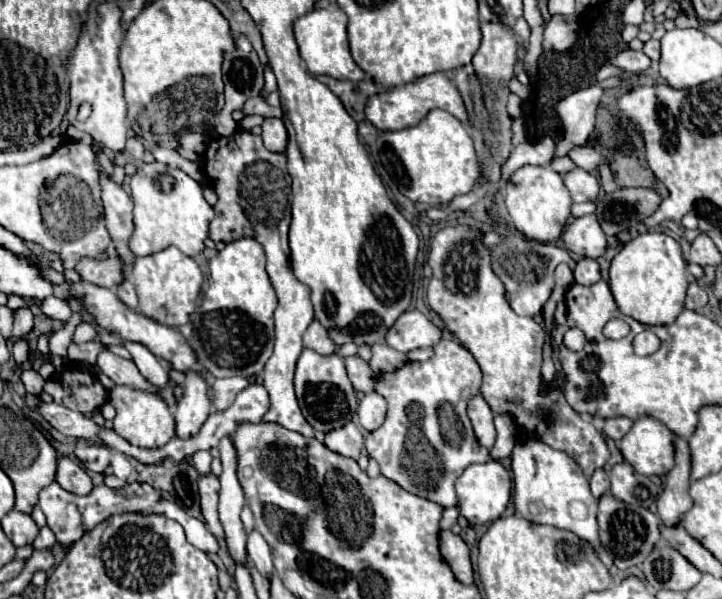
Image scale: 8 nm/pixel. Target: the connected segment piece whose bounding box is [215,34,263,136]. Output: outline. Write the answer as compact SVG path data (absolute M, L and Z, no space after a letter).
M233 34L235 38L235 50L223 54L223 82L225 82L225 108L219 116L219 122L215 126L215 132L219 136L231 136L237 130L237 122L231 118L233 110L241 110L243 102L247 98L259 96L263 90L263 64L257 58L257 52L253 50L251 42L243 34Z

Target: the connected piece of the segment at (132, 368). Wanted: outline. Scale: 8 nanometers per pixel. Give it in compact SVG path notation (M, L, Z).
M103 350L97 358L97 366L115 382L115 384L125 384L129 388L141 390L141 392L151 392L151 394L161 394L161 388L151 384L147 378L141 376L139 368L135 366L133 360L125 360L121 356L115 356L109 350Z

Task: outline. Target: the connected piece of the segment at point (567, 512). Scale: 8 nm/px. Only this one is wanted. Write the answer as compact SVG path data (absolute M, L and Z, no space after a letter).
M519 436L517 444L511 454L511 468L513 468L513 500L517 512L535 522L535 524L549 524L555 528L571 530L581 540L589 542L593 550L599 550L597 538L597 500L591 496L589 480L583 476L579 464L575 464L565 452L553 450L545 442L535 438Z

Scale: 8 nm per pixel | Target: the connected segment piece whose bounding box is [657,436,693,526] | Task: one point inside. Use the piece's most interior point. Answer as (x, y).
(674, 500)

